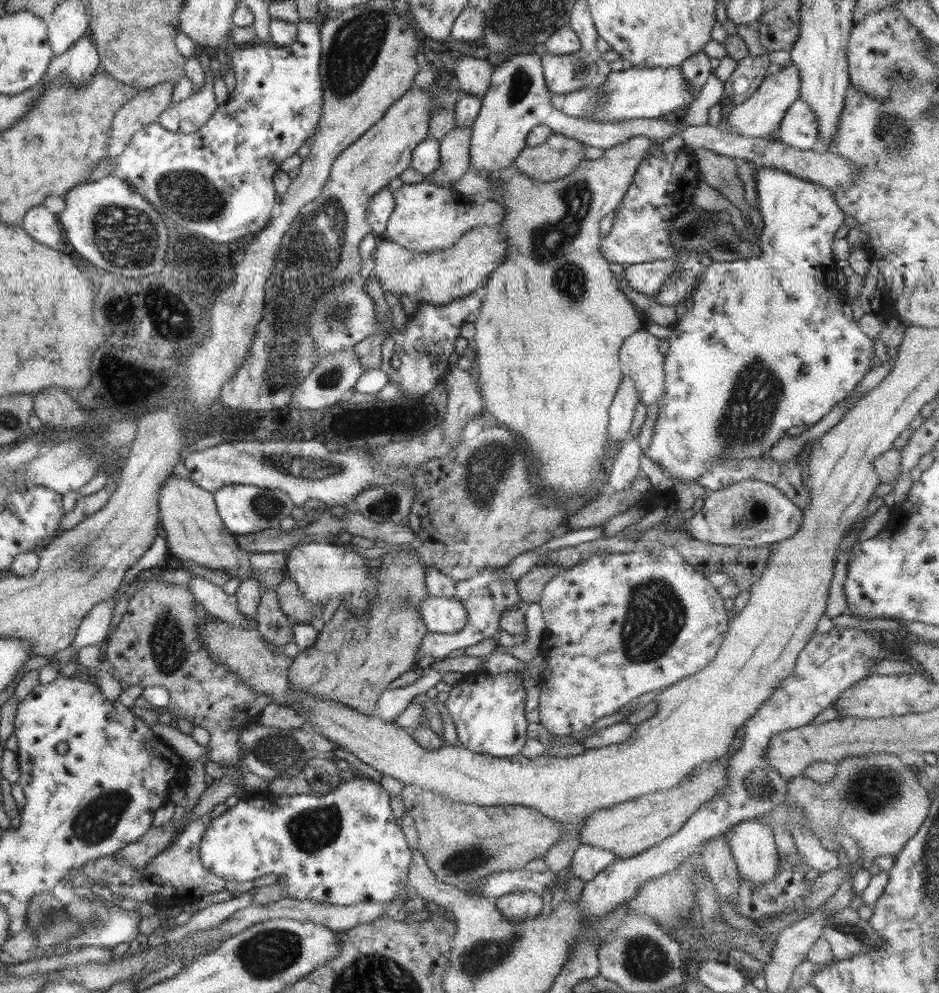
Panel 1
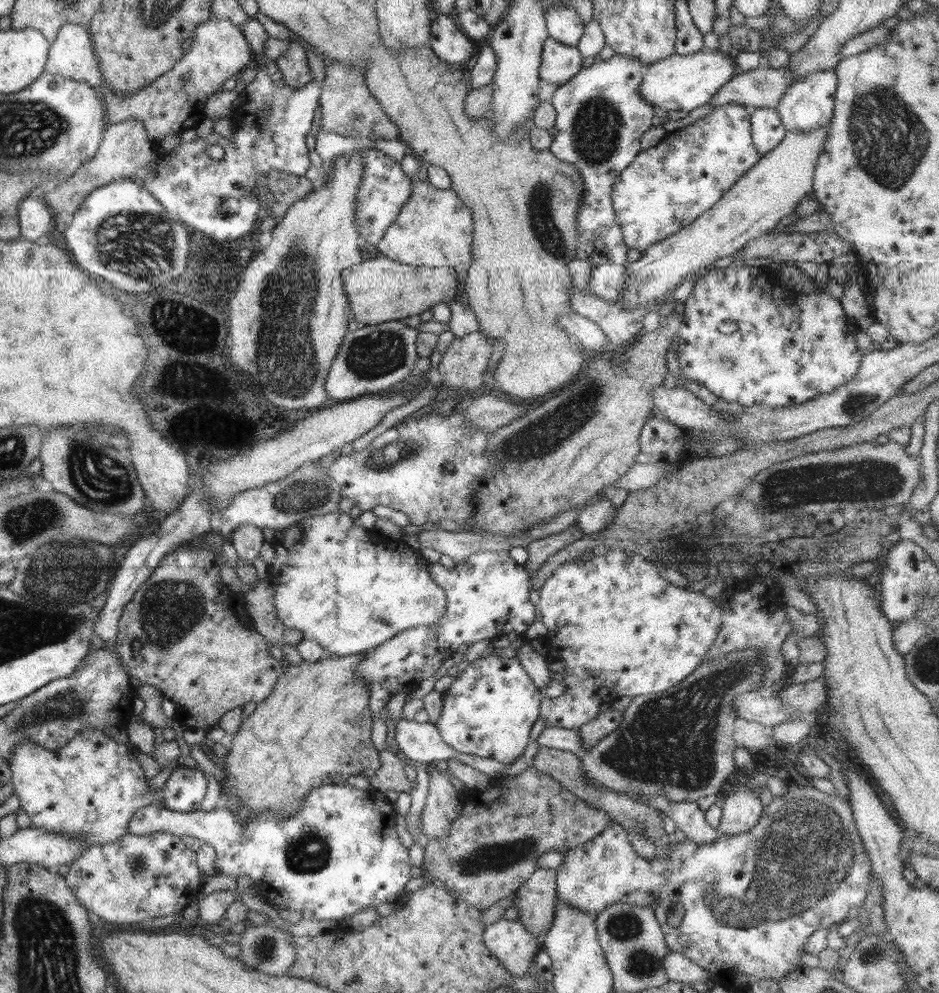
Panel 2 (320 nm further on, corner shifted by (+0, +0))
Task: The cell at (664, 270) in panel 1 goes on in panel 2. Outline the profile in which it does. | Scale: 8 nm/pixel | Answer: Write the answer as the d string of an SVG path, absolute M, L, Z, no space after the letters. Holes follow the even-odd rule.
M601 264L591 270L589 287L593 295L616 301L621 298L626 279L625 264Z

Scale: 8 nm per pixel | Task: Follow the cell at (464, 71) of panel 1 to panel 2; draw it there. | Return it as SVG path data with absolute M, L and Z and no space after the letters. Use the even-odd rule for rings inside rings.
M437 14L430 26L431 49L448 64L468 67L477 52L475 45L458 28L449 14Z

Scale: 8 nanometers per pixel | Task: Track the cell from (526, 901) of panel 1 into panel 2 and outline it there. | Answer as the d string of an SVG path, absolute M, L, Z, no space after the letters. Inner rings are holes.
M505 917L494 922L494 924L490 924L490 926L485 926L483 943L494 956L498 957L501 965L508 970L512 977L524 977L530 973L535 956L542 947L541 937L538 934L528 932L522 925L522 921L519 919L507 920Z

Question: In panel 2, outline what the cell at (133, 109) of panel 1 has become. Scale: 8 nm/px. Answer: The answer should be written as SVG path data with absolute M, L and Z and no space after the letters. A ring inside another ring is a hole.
M133 117L124 122L110 124L103 132L102 140L92 160L84 162L74 174L67 176L64 182L47 189L42 200L51 208L54 222L63 227L68 227L73 219L73 214L82 206L84 199L93 190L110 184L119 178L134 179L136 172L147 168L154 159L156 159L156 144L148 138L148 133L139 120Z

